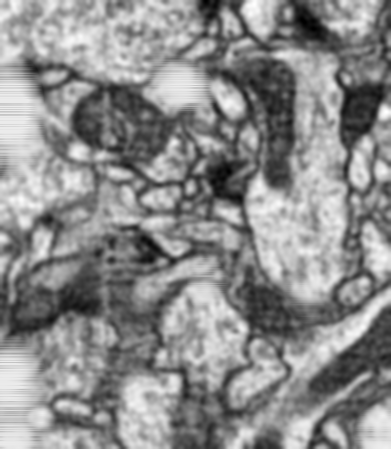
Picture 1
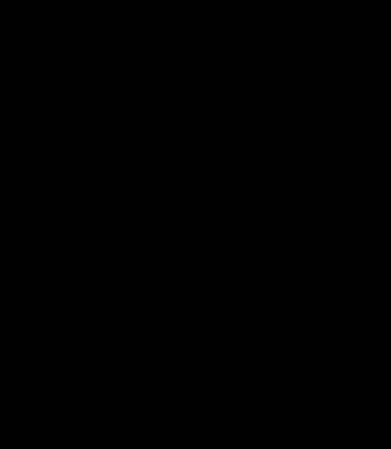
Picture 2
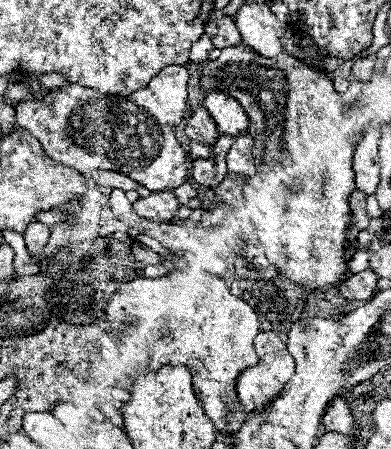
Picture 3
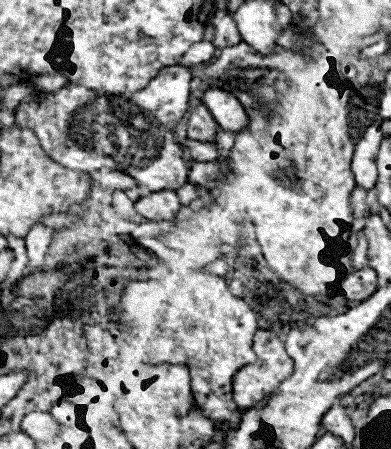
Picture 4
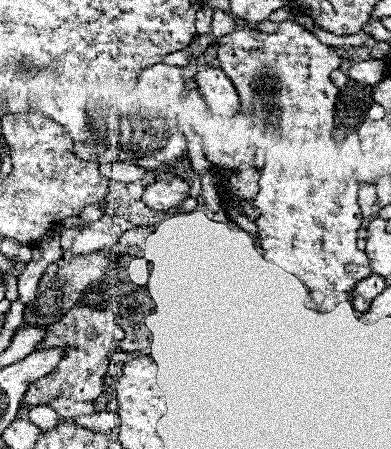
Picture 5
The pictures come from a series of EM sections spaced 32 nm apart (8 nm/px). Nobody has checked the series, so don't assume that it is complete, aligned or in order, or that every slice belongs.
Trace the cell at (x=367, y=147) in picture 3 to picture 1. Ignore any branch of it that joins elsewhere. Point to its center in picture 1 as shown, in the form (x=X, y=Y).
(x=363, y=151)

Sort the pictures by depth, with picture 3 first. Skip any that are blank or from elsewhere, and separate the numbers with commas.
3, 4, 1, 5

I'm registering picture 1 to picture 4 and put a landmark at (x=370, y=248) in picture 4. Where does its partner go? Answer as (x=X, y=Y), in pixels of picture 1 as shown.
(x=365, y=254)

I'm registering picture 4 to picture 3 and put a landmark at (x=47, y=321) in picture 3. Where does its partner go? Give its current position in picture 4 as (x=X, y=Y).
(x=48, y=321)

